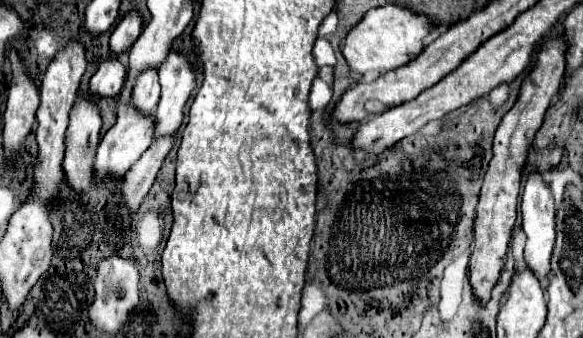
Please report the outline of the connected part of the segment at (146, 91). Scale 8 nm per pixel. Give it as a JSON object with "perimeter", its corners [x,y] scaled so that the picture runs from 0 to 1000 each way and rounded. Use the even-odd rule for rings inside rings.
{"perimeter":[[[252,201],[238,213],[232,231],[232,254],[225,266],[225,296],[232,302],[232,314],[238,314],[238,325],[245,331],[259,331],[273,302],[273,278],[276,260],[269,201]]]}

